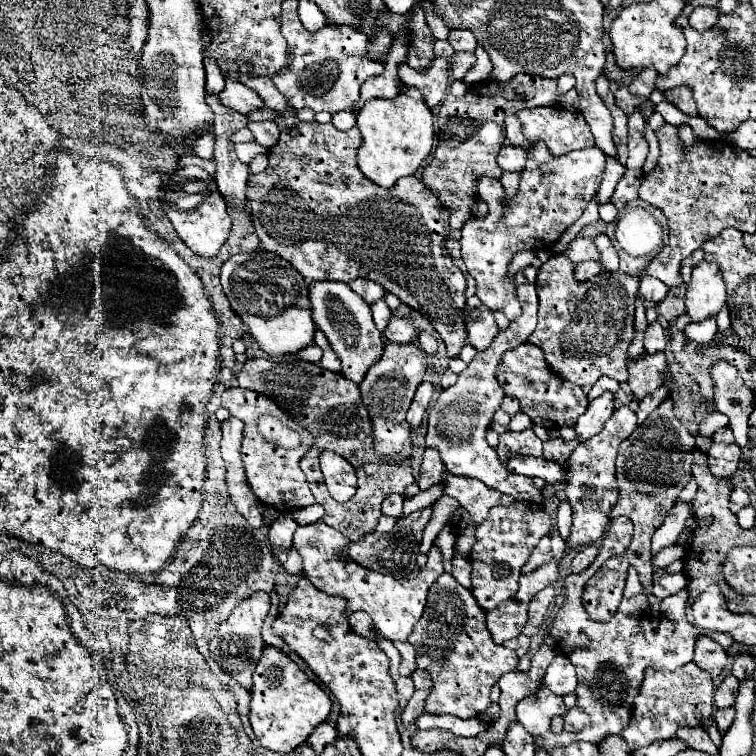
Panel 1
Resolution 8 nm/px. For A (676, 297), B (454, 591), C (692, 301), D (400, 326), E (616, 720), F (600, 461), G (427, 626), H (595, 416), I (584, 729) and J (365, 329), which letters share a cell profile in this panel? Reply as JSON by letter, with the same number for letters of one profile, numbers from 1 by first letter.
{"A":1,"B":2,"C":3,"D":4,"E":5,"F":6,"G":2,"H":7,"I":5,"J":8}

